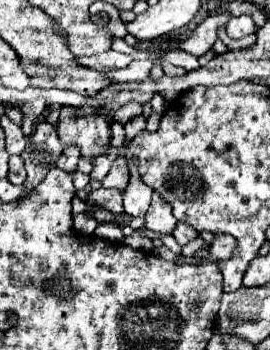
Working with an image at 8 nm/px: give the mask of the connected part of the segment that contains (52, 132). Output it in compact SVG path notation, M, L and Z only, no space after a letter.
M44 120L38 124L36 134L32 136L32 140L28 140L24 152L22 152L22 160L28 172L28 178L24 182L26 192L32 192L32 188L42 182L44 174L54 166L54 160L58 158L58 154L62 154L64 146L56 134L56 128Z

